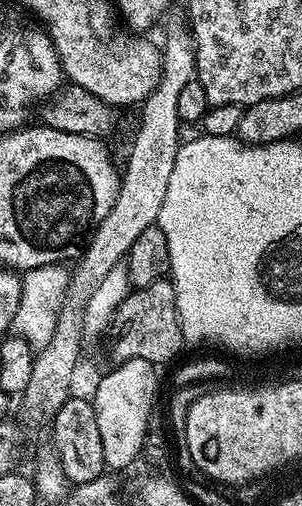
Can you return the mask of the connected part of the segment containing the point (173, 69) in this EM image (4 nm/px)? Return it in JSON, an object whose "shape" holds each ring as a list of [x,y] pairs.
{"shape":[[[183,19],[172,20],[168,24],[168,33],[164,36],[162,51],[160,53],[160,77],[158,86],[142,102],[140,112],[140,125],[136,128],[136,137],[132,140],[132,149],[128,152],[128,161],[122,164],[120,189],[116,195],[114,206],[110,206],[110,214],[102,218],[102,222],[92,233],[86,247],[81,251],[74,267],[68,277],[68,286],[64,289],[64,299],[60,301],[60,313],[56,315],[54,334],[50,342],[43,345],[36,352],[34,362],[34,374],[30,374],[30,386],[22,393],[23,399],[28,399],[28,404],[38,411],[44,412],[49,408],[56,411],[67,402],[72,388],[72,371],[80,360],[80,343],[84,340],[84,319],[88,316],[88,303],[92,295],[100,288],[100,279],[108,276],[116,268],[116,263],[123,261],[128,254],[128,247],[142,234],[142,230],[153,227],[160,219],[162,202],[166,202],[166,186],[170,186],[170,173],[174,170],[174,158],[178,154],[182,143],[180,128],[182,122],[178,118],[178,97],[182,95],[182,89],[186,82],[196,79],[196,44],[192,41],[191,27]]]}

